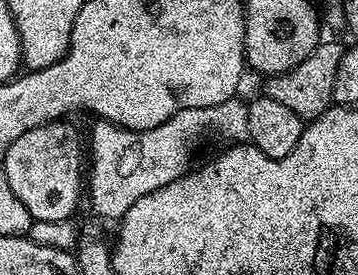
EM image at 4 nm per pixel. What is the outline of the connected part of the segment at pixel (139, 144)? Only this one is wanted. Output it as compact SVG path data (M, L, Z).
M234 97L223 101L219 105L211 105L210 107L204 107L203 109L183 109L179 113L175 113L167 121L163 121L163 125L159 125L155 129L143 129L142 131L132 131L126 127L120 127L114 123L108 123L105 119L97 119L94 122L93 127L93 159L91 155L91 167L93 163L93 169L91 175L87 181L87 203L93 206L93 211L97 215L102 215L105 219L113 219L113 221L119 221L127 213L127 209L131 209L131 205L135 205L135 201L139 201L139 197L147 197L147 193L155 193L155 189L163 189L163 185L171 185L171 181L181 178L182 175L186 174L187 168L190 166L189 158L193 155L193 147L197 147L201 142L204 141L208 135L222 135L223 138L229 139L225 141L241 141L246 138L249 134L249 126L247 125L247 113L249 112L248 106L243 102L240 103L240 98Z

